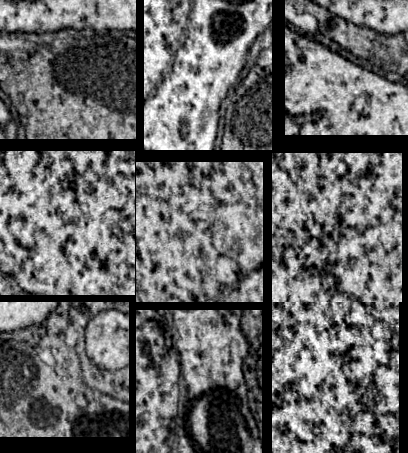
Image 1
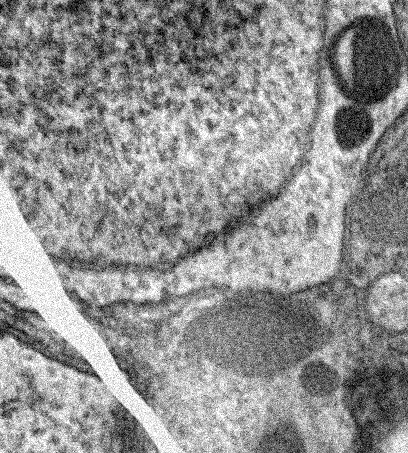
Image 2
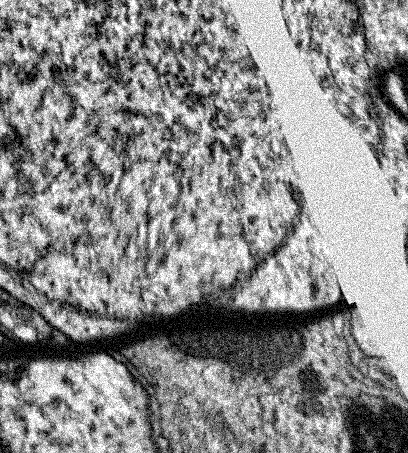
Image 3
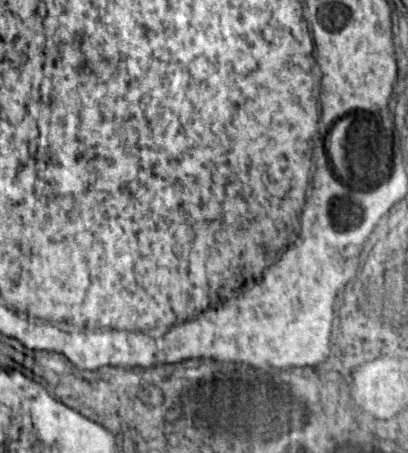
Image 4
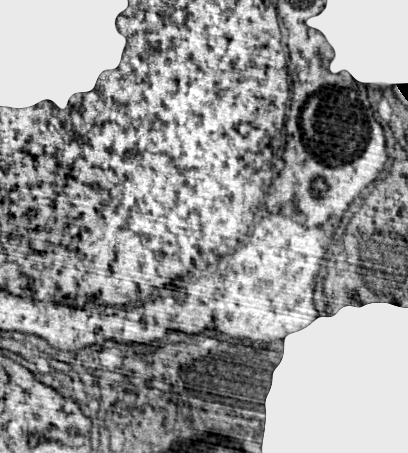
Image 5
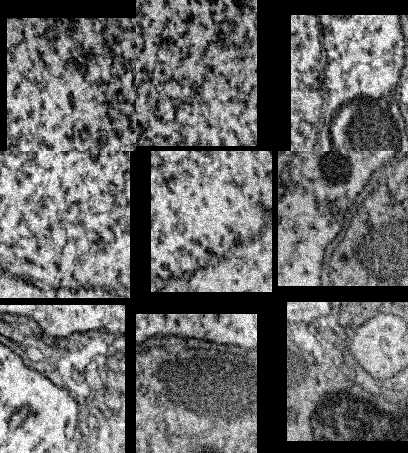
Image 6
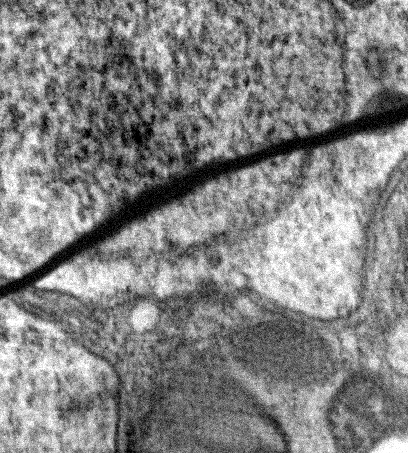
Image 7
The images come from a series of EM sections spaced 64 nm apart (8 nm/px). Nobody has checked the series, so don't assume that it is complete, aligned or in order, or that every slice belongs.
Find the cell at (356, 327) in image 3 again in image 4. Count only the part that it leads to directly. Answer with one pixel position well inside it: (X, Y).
(380, 387)

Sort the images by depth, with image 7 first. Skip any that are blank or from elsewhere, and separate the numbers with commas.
7, 5, 6, 4, 2, 1, 3

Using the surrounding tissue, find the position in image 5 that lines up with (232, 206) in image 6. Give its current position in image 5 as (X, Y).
(208, 226)

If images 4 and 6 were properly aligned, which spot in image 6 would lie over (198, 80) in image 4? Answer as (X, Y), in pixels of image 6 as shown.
(171, 41)

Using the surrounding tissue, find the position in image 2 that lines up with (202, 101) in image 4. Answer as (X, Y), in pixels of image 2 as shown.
(201, 27)

